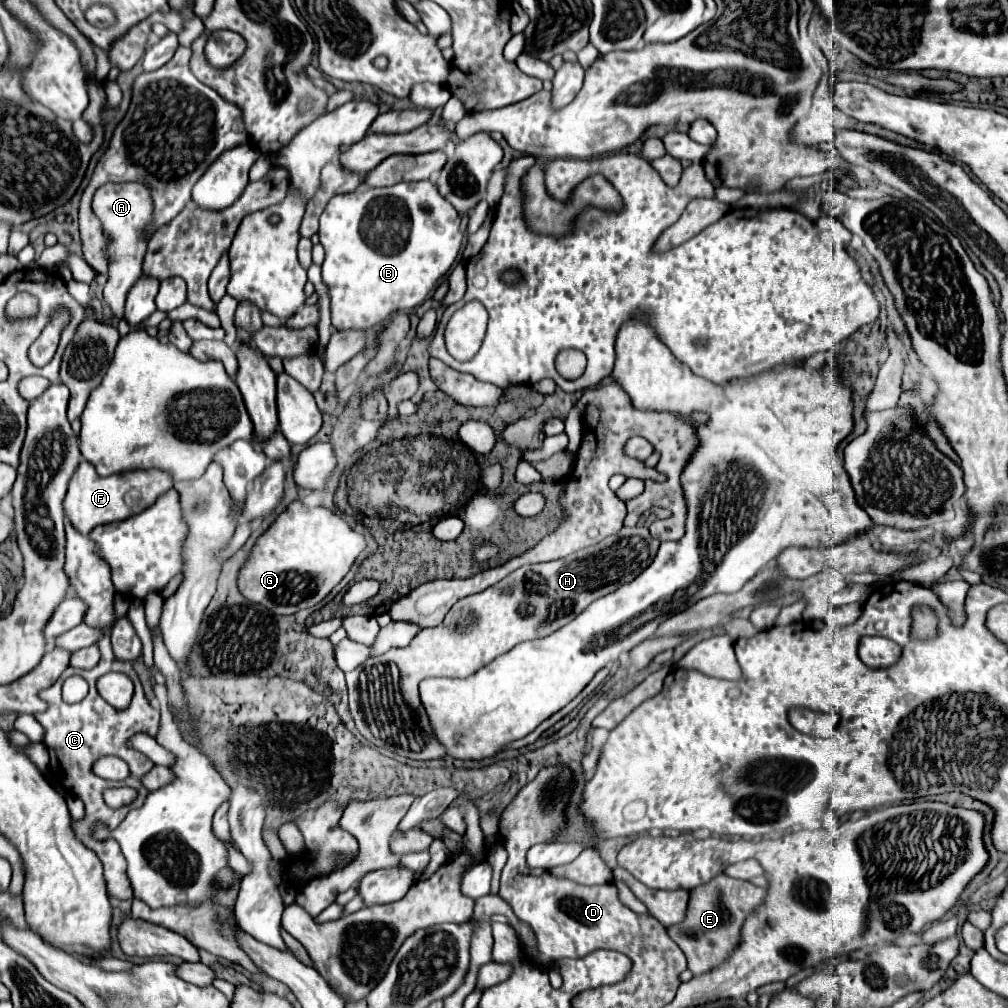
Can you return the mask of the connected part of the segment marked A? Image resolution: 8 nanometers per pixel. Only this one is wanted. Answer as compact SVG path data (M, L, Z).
M106 183L102 185L92 201L92 209L96 217L104 223L104 233L112 237L110 243L110 253L112 253L112 263L110 263L110 273L108 273L108 283L104 285L104 303L110 307L112 315L116 319L124 319L124 303L128 291L134 287L136 279L142 275L142 259L146 251L146 241L140 239L144 231L144 225L152 219L152 199L148 187L142 183Z

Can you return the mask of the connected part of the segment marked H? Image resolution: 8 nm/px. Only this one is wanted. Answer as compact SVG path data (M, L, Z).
M624 527L618 535L606 537L598 545L592 545L588 549L582 549L570 557L550 561L550 563L538 563L538 565L524 565L510 573L500 583L488 587L482 593L470 595L460 599L446 615L442 625L422 629L408 647L404 649L392 649L384 655L368 659L358 669L346 673L346 683L350 691L350 713L356 721L358 731L374 743L376 747L388 749L396 755L408 757L408 759L440 759L444 757L444 745L432 735L432 723L428 719L428 713L424 711L424 705L420 703L418 685L426 677L470 677L480 667L494 661L498 655L508 653L512 647L516 647L522 641L546 637L552 631L564 627L564 623L570 623L578 613L582 613L592 601L596 601L602 595L608 595L618 589L618 585L632 581L638 577L656 557L660 547L660 541L654 539L646 527L628 529Z

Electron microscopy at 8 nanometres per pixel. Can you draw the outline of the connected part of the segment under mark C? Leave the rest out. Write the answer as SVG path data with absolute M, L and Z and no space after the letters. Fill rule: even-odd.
M106 633L106 635L100 639L98 647L100 647L102 657L100 657L100 663L98 663L92 671L68 667L68 669L62 673L62 677L60 677L52 687L48 687L48 689L44 689L44 691L40 693L40 697L48 703L48 709L46 709L44 713L38 713L36 719L38 719L38 723L46 729L44 745L46 745L48 753L50 753L50 773L52 773L52 777L54 777L58 783L62 783L62 787L70 789L72 795L80 797L80 799L84 801L84 805L86 805L86 817L84 817L82 821L78 821L78 823L72 823L72 829L74 829L76 837L78 837L88 849L92 849L92 851L100 857L100 861L102 861L102 865L104 865L104 877L106 877L106 883L108 883L108 893L110 893L110 897L116 897L116 899L132 899L132 897L134 897L134 895L132 895L132 887L130 887L130 881L128 881L128 877L126 877L126 859L124 859L124 855L122 855L122 851L120 851L118 841L116 841L114 837L108 837L106 841L98 841L98 839L92 835L92 829L94 829L98 823L102 823L102 825L106 825L110 831L114 831L114 829L120 825L120 821L128 815L130 809L136 809L136 807L140 807L140 805L144 803L148 791L142 787L140 777L146 775L146 773L154 767L154 763L152 763L148 757L144 757L142 753L128 749L128 747L126 747L126 741L128 741L134 733L138 733L138 731L144 731L144 733L156 737L156 733L158 733L158 721L160 721L160 711L154 709L154 707L146 701L144 691L142 691L142 685L140 685L138 675L136 675L136 671L132 669L132 665L130 665L130 663L124 663L124 661L118 661L118 659L114 657L112 647L110 647L110 633ZM110 671L126 673L126 675L132 679L132 683L134 683L134 697L132 697L130 705L128 705L124 711L118 711L118 709L114 709L112 705L108 705L108 703L98 695L98 691L96 691L96 679L98 679L100 675L104 675L104 673L110 673ZM70 675L80 675L80 677L84 677L84 679L88 681L88 685L90 685L88 695L86 695L80 703L74 703L74 705L68 705L68 703L62 701L62 683L64 683L64 679L68 679ZM106 755L120 757L120 759L124 759L124 761L128 763L128 767L130 767L130 777L128 777L126 781L106 781L106 779L94 775L92 765L94 765L100 757L106 757ZM108 787L132 787L132 789L138 791L138 797L136 797L130 805L124 805L124 807L118 807L118 809L110 809L110 807L104 803L104 799L102 799L102 791L108 789Z

